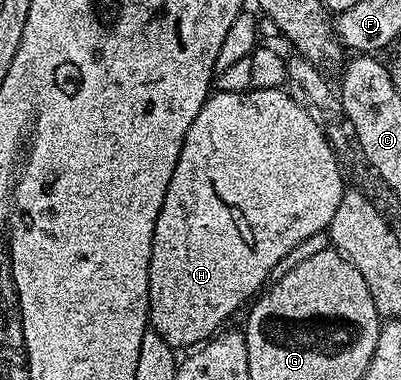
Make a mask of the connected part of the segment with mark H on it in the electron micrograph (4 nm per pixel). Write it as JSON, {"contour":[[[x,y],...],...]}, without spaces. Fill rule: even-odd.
{"contour":[[[251,88],[246,92],[215,92],[208,95],[197,118],[193,118],[193,126],[189,126],[189,134],[185,134],[185,142],[181,146],[181,154],[177,158],[177,166],[169,182],[169,190],[165,190],[165,202],[161,206],[161,214],[157,214],[149,262],[150,327],[157,334],[161,334],[161,338],[165,338],[165,342],[169,342],[176,350],[182,350],[182,348],[191,350],[210,340],[226,325],[223,323],[243,303],[246,305],[252,298],[260,295],[261,289],[271,280],[273,266],[277,266],[277,262],[281,262],[281,258],[285,258],[285,254],[289,254],[289,250],[293,250],[297,242],[305,242],[305,238],[310,238],[312,234],[324,231],[328,227],[345,189],[343,176],[345,177],[344,169],[340,165],[338,156],[331,149],[331,144],[327,141],[324,125],[322,123],[319,125],[287,93],[287,90]]]}

